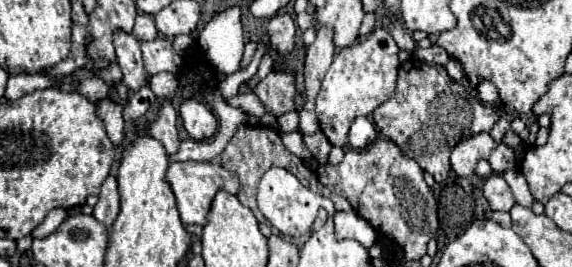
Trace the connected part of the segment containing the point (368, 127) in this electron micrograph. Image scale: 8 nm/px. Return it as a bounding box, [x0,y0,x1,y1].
[350,117,376,149]

